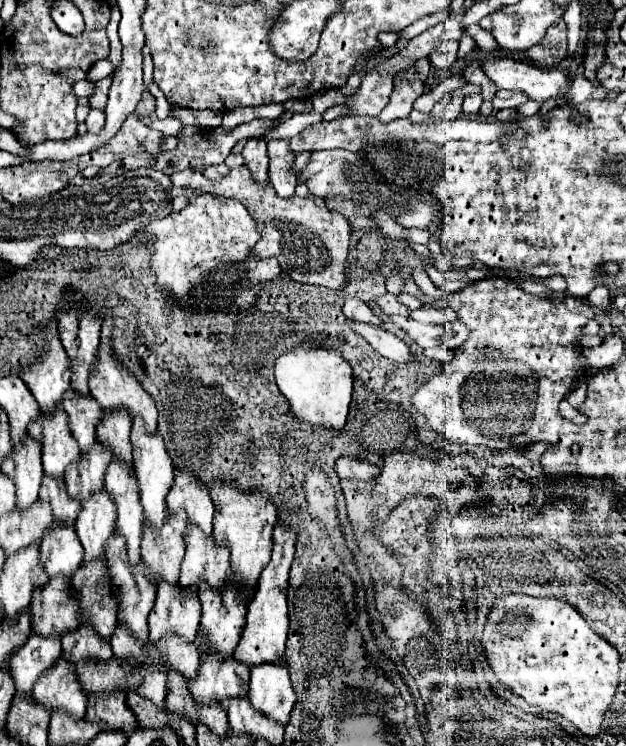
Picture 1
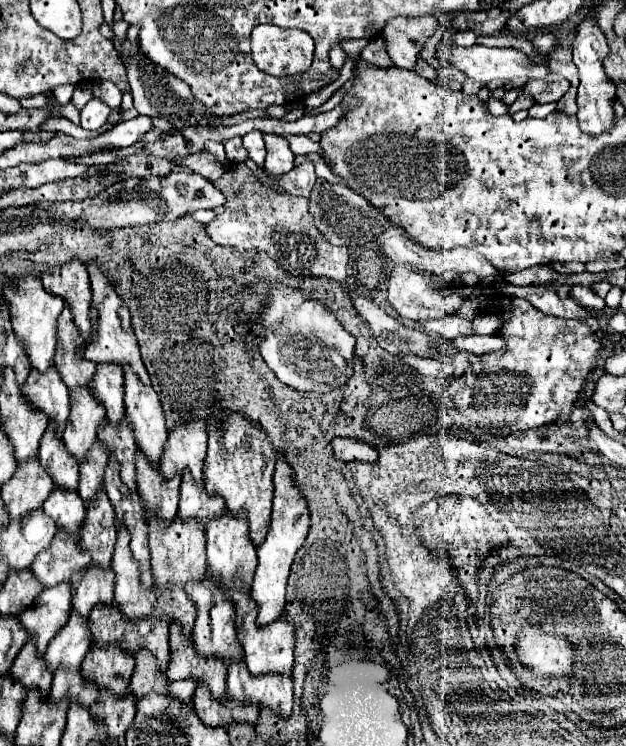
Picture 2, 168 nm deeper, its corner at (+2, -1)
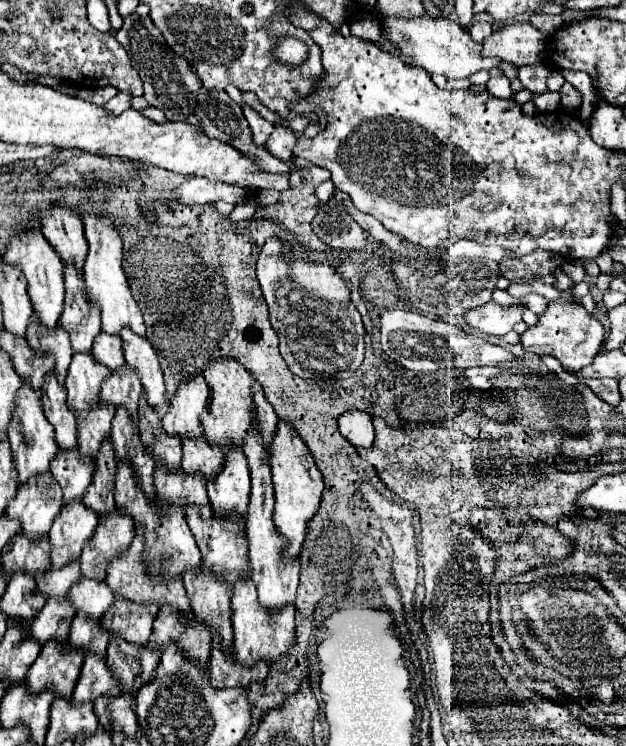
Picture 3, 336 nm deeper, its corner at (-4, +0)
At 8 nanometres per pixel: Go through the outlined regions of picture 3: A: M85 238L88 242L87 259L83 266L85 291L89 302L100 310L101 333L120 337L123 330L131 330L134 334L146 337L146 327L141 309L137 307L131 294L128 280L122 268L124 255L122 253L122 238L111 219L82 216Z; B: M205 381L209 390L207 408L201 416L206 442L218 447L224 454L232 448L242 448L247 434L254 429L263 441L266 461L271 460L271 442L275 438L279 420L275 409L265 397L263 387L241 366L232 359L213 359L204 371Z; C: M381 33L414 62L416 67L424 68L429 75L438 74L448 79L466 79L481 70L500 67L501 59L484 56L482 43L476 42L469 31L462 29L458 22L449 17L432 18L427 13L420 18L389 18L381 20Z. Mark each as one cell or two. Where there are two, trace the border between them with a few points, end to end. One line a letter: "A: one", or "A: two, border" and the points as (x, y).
A: one
B: one
C: one

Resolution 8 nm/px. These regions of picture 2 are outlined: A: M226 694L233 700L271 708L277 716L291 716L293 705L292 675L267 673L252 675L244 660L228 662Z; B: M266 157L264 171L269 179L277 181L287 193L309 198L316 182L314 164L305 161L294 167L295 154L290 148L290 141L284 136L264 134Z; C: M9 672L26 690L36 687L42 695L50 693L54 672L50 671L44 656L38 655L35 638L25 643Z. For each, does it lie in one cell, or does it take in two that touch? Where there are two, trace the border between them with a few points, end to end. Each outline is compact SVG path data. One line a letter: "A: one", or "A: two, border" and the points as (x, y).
A: one
B: two, border (294, 168), (291, 168), (286, 173), (268, 175)
C: one

